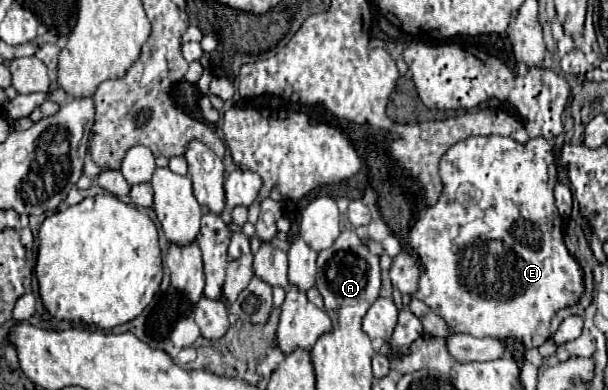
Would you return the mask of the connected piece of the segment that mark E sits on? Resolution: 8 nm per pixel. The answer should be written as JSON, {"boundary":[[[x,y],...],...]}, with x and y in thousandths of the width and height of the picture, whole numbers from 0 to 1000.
{"boundary":[[[824,346],[771,351],[735,382],[722,418],[722,449],[729,495],[719,526],[699,536],[676,582],[676,633],[689,649],[696,679],[683,762],[729,813],[745,854],[844,864],[860,874],[863,895],[893,885],[910,808],[949,777],[959,751],[959,695],[933,644],[919,587],[919,541],[910,505],[916,428],[903,362],[880,351],[860,372]]]}

